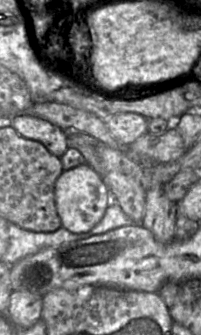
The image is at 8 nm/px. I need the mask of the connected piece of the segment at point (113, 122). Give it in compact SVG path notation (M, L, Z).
M134 112L118 113L103 120L112 135L125 145L148 132L148 119Z

